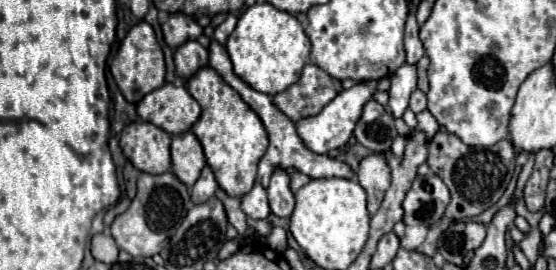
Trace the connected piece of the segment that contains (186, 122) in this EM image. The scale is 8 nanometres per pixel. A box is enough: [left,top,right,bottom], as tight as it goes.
[138,83,200,135]

